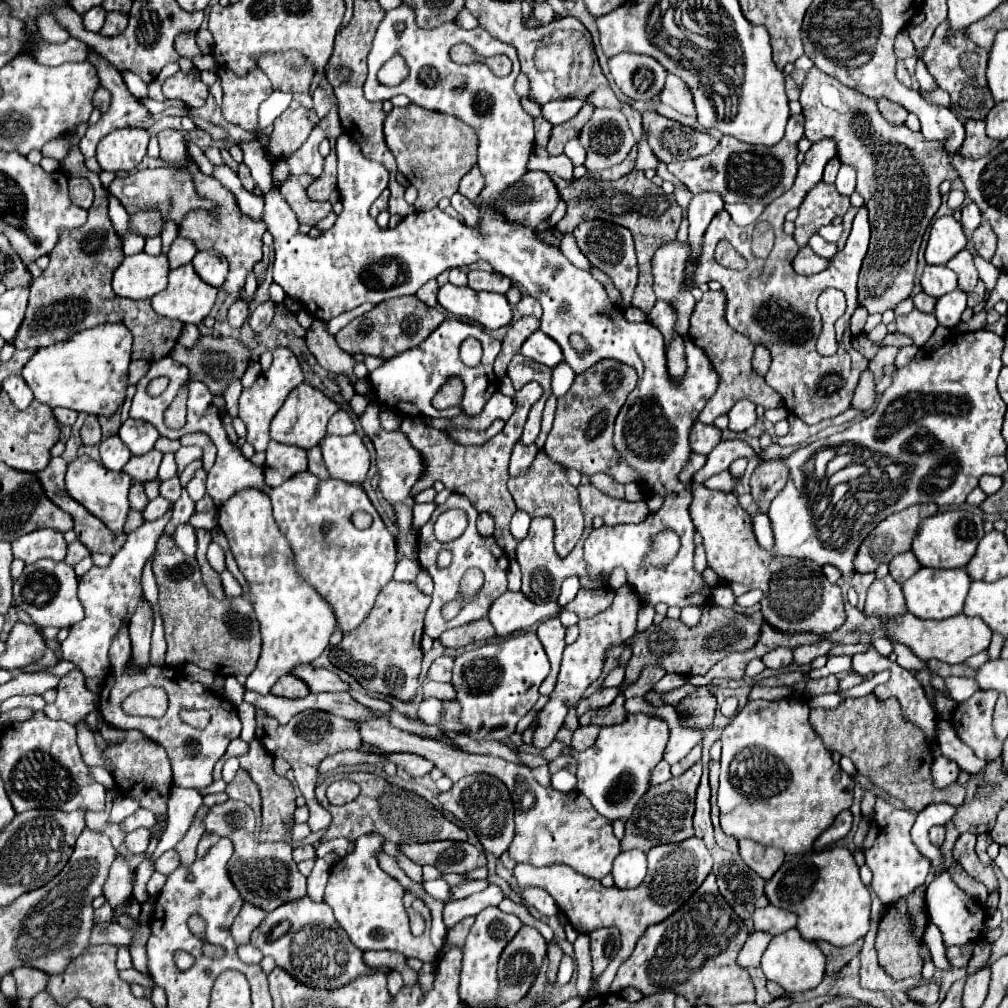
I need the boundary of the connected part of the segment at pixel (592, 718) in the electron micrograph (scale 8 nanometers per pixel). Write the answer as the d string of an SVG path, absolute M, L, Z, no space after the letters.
M619 697L619 699L615 699L615 701L613 701L611 705L607 705L607 707L589 709L585 715L579 717L579 723L581 723L581 725L591 725L591 723L595 723L595 725L603 727L603 725L617 725L617 723L621 723L621 721L625 721L625 719L627 719L627 711L625 711L625 707L623 707L623 697Z

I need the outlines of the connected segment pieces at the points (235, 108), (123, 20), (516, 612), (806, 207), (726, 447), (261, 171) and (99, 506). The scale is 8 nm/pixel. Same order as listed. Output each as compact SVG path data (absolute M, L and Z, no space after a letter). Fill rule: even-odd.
M219 69L219 77L223 85L225 119L257 133L257 109L273 91L267 75L261 69L255 69L243 77L237 77L231 69Z
M109 11L105 25L101 29L101 35L105 35L105 37L119 35L127 27L127 19L129 19L129 15L123 13L123 11Z
M507 591L495 599L489 609L489 621L497 635L509 635L519 629L527 629L537 621L543 621L561 611L559 601L533 603L521 591Z
M819 181L799 205L799 217L795 219L795 241L805 247L819 227L829 225L835 217L843 217L849 209L849 197L839 195L835 185Z
M733 439L733 441L721 441L709 455L707 455L707 463L695 473L695 481L697 483L705 483L711 475L717 475L721 471L725 471L735 459L745 457L745 459L755 459L761 461L761 457L743 441Z
M257 139L243 143L243 151L245 151L245 165L251 171L251 177L255 179L257 187L261 189L261 193L265 195L269 189L273 189L273 179L271 179L271 165L269 161L263 157L263 149L259 145ZM247 147L253 147L253 159L251 159L251 151Z
M81 455L69 463L67 475L67 493L79 501L85 509L89 509L95 517L99 517L113 533L121 535L125 531L125 521L129 515L129 489L133 485L131 477L125 471L109 471L101 463L93 461L89 455Z

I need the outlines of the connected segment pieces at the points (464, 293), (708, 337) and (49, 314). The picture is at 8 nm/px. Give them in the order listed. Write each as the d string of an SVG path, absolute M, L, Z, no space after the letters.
M450 282L439 289L439 305L457 317L477 321L485 329L499 329L511 323L513 311L505 295L473 291L471 287L455 287Z
M707 291L707 293L703 293L703 299L697 301L693 315L691 315L689 337L695 341L695 345L705 349L705 353L711 357L711 363L715 365L715 369L719 369L719 377L721 377L721 385L719 385L715 397L711 397L711 401L705 405L703 413L699 415L699 421L703 421L703 423L713 423L715 417L725 415L741 399L749 399L755 405L763 405L765 409L775 409L783 403L779 393L775 389L771 389L759 373L753 371L751 359L753 359L755 345L751 343L749 337L745 337L743 333L739 333L739 331L731 329L731 325L727 325L725 307L727 307L727 299L725 299L723 291Z
M87 123L79 125L71 135L71 151L61 161L61 169L65 169L73 177L85 177L95 187L95 201L89 207L89 219L83 227L63 233L55 249L49 253L51 263L49 267L31 283L31 295L29 305L23 321L23 329L19 329L19 337L13 341L17 349L25 347L47 347L51 343L69 339L71 335L101 325L101 323L125 323L133 337L135 337L135 351L131 353L133 359L145 359L155 361L159 357L165 357L173 345L177 343L177 337L183 329L183 323L175 319L167 319L151 307L151 301L135 301L135 299L123 299L117 297L111 289L111 277L117 265L123 261L123 241L115 233L113 223L107 215L107 191L99 181L97 173L91 173L85 167L85 157L79 151L79 139L87 131Z

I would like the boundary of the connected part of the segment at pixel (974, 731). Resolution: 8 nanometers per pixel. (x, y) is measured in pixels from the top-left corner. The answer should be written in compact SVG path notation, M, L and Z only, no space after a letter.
M977 691L967 703L957 705L951 715L951 723L957 729L957 737L973 749L979 759L995 761L1001 757L1001 743L993 735L991 717L997 701L997 691Z

